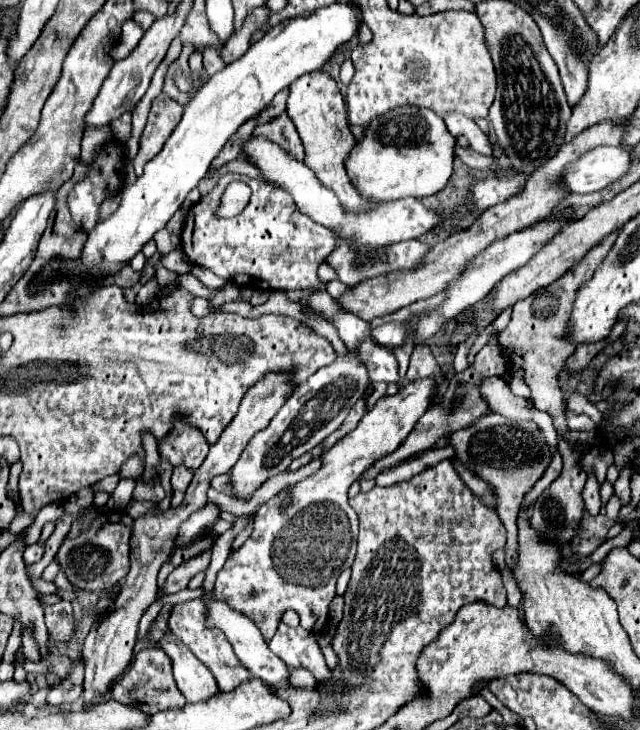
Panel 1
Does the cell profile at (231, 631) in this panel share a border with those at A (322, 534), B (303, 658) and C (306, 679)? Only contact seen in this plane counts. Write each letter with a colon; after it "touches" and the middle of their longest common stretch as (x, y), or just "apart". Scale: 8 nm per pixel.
A: touches (234, 607)
B: touches (277, 657)
C: touches (288, 675)

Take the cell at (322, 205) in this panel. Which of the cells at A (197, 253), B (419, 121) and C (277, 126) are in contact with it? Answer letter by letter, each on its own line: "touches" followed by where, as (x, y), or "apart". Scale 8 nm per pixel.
A: touches (295, 206)
B: touches (397, 198)
C: touches (280, 146)

